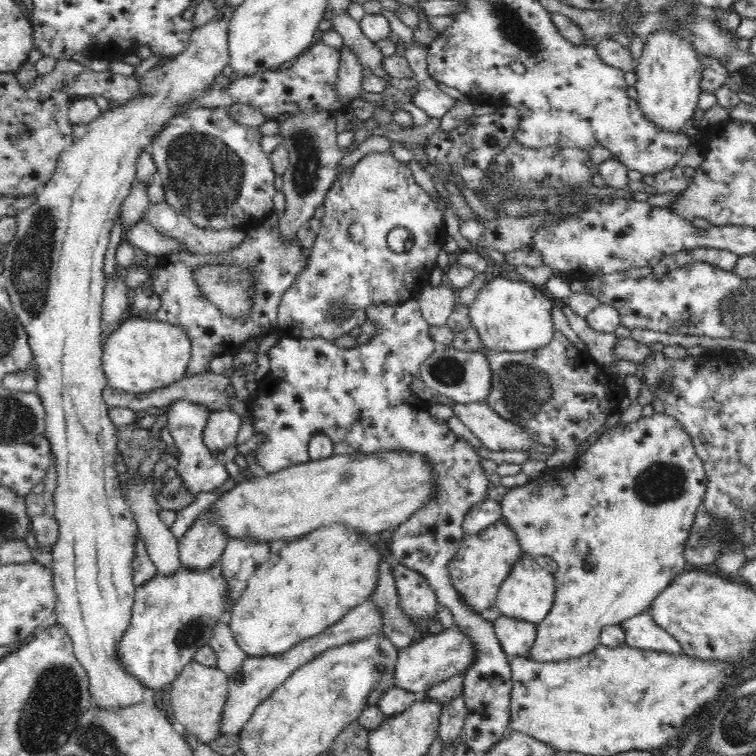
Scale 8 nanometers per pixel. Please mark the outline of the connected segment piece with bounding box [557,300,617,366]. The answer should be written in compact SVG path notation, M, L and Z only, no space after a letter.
M564 300L557 301L569 320L569 325L577 336L587 345L588 354L597 363L603 366L612 365L616 362L617 356L614 353L614 344L617 336L615 333L596 332L590 328L586 318L578 316Z

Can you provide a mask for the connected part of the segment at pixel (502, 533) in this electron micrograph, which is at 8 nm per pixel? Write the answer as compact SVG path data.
M499 519L482 532L462 539L454 558L448 563L452 584L470 608L483 613L494 605L502 581L508 576L512 565L524 554L516 533L504 523L504 519Z

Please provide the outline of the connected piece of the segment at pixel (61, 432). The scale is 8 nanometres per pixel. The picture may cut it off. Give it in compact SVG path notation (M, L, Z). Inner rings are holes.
M226 17L210 20L208 24L204 24L204 26L200 26L200 28L195 28L192 31L190 42L188 46L186 46L186 50L184 50L180 56L176 56L174 60L169 60L168 62L161 62L158 66L152 67L149 71L136 77L141 86L141 95L130 99L125 105L118 105L113 109L109 108L106 112L100 113L92 122L89 122L87 124L87 133L79 139L75 138L73 143L60 153L56 161L56 170L53 172L47 184L35 193L35 201L32 201L32 204L28 205L24 210L16 213L17 231L13 239L7 244L2 257L4 263L2 273L6 277L5 287L8 291L14 313L18 315L18 320L24 325L24 329L26 329L28 342L35 356L34 364L37 365L37 372L39 373L36 394L38 394L38 397L42 400L44 409L46 409L46 432L44 436L48 438L51 452L53 456L56 457L56 469L58 474L57 487L53 494L53 501L55 502L54 516L59 525L59 538L50 550L53 556L53 562L50 565L53 569L53 587L57 596L53 621L60 623L61 626L64 627L66 634L72 639L74 654L78 662L82 664L82 667L87 671L89 677L89 692L91 694L92 705L102 709L117 709L118 707L127 707L128 705L136 703L144 703L144 692L147 689L142 686L139 680L136 680L132 675L128 675L124 667L120 667L116 654L116 645L120 642L121 636L126 632L126 629L131 623L135 588L137 587L133 583L133 558L136 550L136 545L134 544L136 544L136 540L139 538L139 529L135 522L134 513L129 507L127 497L122 493L121 478L118 472L116 472L115 461L120 454L117 450L119 437L117 434L117 427L110 419L109 407L106 405L103 398L104 389L107 388L107 380L105 372L103 371L104 338L101 333L101 304L103 301L105 284L107 283L106 277L104 277L104 260L106 260L106 250L108 250L108 244L110 244L112 226L114 226L114 222L116 222L116 219L119 217L122 203L124 199L129 196L132 184L136 178L136 160L140 158L140 154L142 154L144 148L150 150L150 144L152 144L154 136L168 124L168 120L170 120L172 116L178 114L178 106L194 102L192 97L198 96L198 94L202 94L206 88L210 88L214 83L214 78L218 74L222 74L224 66L228 66L228 31L229 19Z

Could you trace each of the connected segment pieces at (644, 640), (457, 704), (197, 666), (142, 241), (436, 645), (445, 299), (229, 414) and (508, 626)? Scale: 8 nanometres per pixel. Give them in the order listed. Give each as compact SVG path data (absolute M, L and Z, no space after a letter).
M648 611L641 612L619 624L625 632L625 642L632 648L682 654L681 644L652 619Z
M463 695L455 696L448 704L443 705L437 730L442 746L448 743L456 745L460 741L459 734L467 716L468 708Z
M193 660L170 686L170 704L174 718L182 724L184 731L192 733L201 743L210 744L222 735L220 723L228 696L228 678L217 667L205 666Z
M142 219L123 234L124 241L141 248L148 255L167 255L182 251L184 245L172 237L160 234L148 221Z
M454 624L435 635L424 634L420 640L399 650L394 672L395 686L419 696L423 695L435 684L456 674L464 674L474 663L474 654L476 647L472 643L472 637Z
M447 283L438 287L425 285L414 295L418 300L423 317L429 325L442 326L447 324L456 304L457 291Z
M228 408L219 412L211 412L206 429L204 444L210 453L222 453L237 440L242 426L242 416Z
M500 615L493 627L508 659L526 656L536 640L536 624Z

